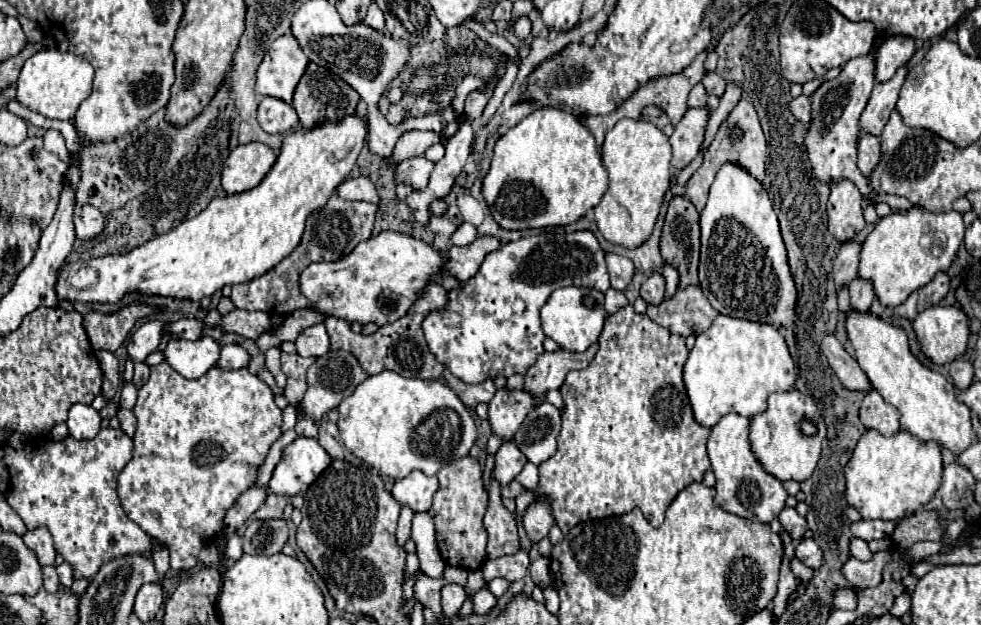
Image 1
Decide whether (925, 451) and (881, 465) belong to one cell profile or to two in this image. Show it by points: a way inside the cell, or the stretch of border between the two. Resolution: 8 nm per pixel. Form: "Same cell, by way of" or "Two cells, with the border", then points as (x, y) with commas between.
Same cell, by way of (912, 456)

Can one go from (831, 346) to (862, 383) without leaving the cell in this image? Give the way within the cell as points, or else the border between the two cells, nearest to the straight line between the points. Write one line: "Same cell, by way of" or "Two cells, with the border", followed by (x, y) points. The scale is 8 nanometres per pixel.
Same cell, by way of (852, 365)

